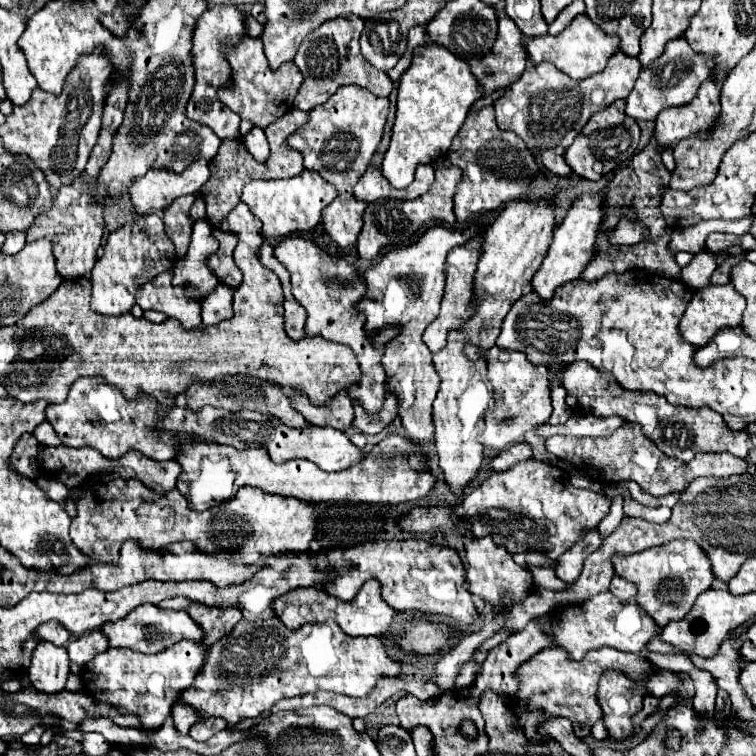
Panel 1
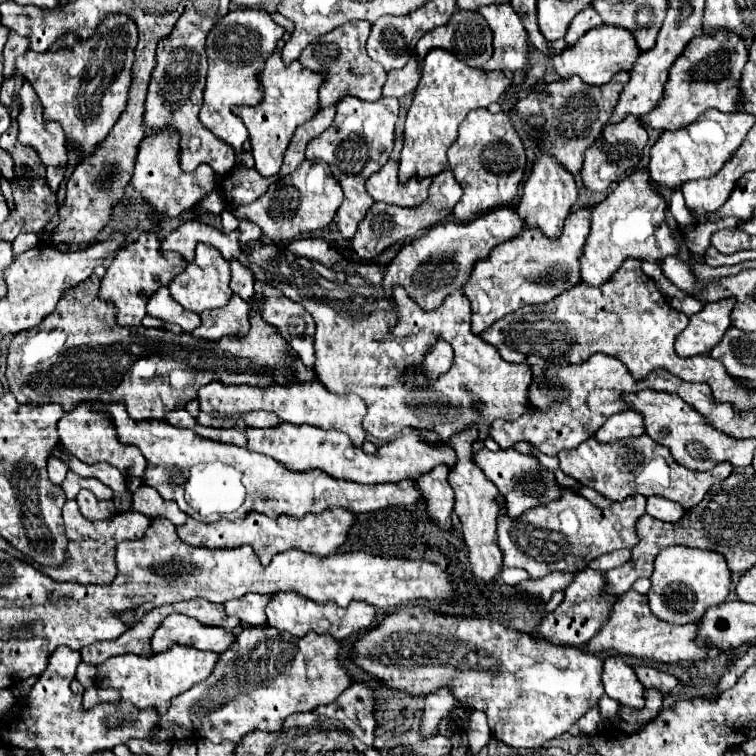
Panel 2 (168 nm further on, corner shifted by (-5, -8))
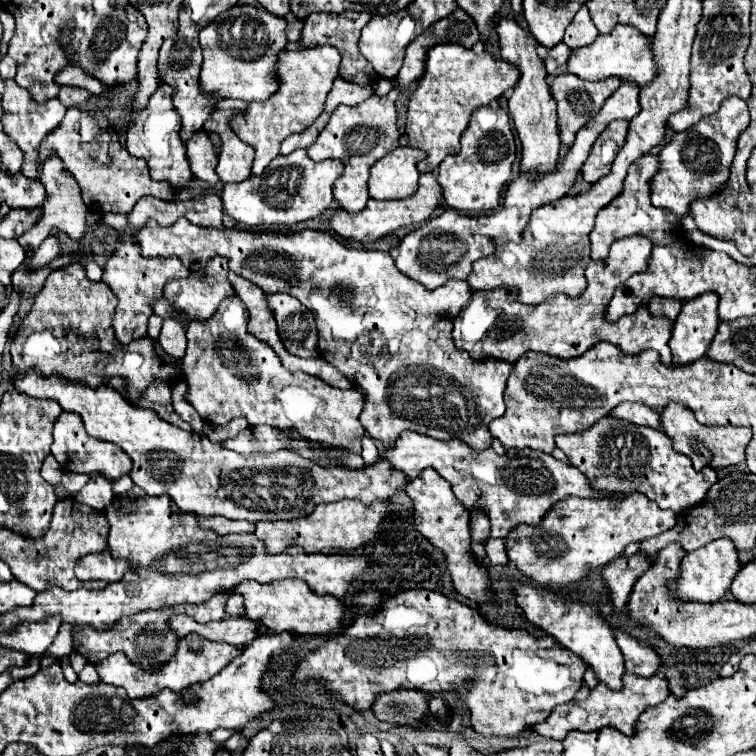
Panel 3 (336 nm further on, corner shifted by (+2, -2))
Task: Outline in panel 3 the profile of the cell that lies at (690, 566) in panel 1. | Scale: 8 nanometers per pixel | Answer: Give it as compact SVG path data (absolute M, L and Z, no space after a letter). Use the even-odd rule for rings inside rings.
M718 538L694 552L688 552L680 566L680 578L670 584L672 594L690 602L718 602L740 570L740 558L728 538Z

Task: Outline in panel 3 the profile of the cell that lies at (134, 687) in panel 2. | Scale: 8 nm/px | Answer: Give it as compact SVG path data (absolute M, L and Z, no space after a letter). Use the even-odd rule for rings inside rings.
M194 634L194 636L184 636L180 640L176 656L168 664L164 664L162 668L142 670L142 668L130 664L122 652L116 652L116 654L110 654L106 660L98 662L96 670L98 670L98 676L104 684L114 684L118 688L124 688L130 698L146 698L148 694L156 694L164 688L170 688L172 692L180 692L196 682L204 682L204 680L212 678L218 670L222 670L230 660L240 656L240 652L242 652L242 648L236 648L232 644L208 642L206 638L200 638Z

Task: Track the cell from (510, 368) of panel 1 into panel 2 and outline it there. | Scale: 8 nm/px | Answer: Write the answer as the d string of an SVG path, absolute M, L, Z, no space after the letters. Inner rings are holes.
M197 218L185 222L177 230L173 230L161 242L161 248L163 250L175 250L185 260L191 260L195 256L197 242L215 246L227 260L229 258L239 258L245 266L249 266L253 270L255 280L269 282L271 286L277 286L277 288L285 290L287 298L291 298L293 302L299 302L299 304L305 306L305 310L313 316L313 320L317 324L317 332L315 332L315 374L317 374L319 382L329 392L337 392L337 394L351 392L351 394L357 394L357 396L363 398L363 402L367 404L367 414L365 414L365 420L363 420L363 428L373 438L391 440L393 438L393 426L399 426L399 428L413 426L413 428L431 428L431 430L435 430L439 434L439 438L449 440L453 432L467 428L465 404L473 404L473 400L475 402L479 400L481 404L485 404L483 418L481 418L481 436L473 444L473 450L479 452L481 448L485 448L485 438L489 436L489 424L493 420L497 420L497 418L517 420L519 416L523 416L525 412L531 410L531 404L529 404L529 398L527 398L527 388L531 386L531 380L533 380L531 368L527 364L509 364L509 362L505 362L499 356L495 346L487 344L481 336L475 336L471 332L469 300L459 290L449 294L439 310L425 312L409 298L409 294L403 288L395 288L393 290L393 300L395 300L397 306L393 306L393 304L389 304L389 300L385 298L385 292L381 288L381 280L383 280L383 268L381 266L345 260L323 238L301 238L301 240L293 240L289 244L251 242L251 248L253 248L251 256L245 258L239 252L237 230L229 232L229 234L223 234L215 226L199 222ZM437 338L447 340L455 350L455 360L453 360L453 366L449 368L449 372L439 376L437 380L425 378L421 374L405 376L403 370L409 364L417 364L427 354L431 344L435 344ZM469 390L473 392L473 398L463 396L463 392L469 392Z

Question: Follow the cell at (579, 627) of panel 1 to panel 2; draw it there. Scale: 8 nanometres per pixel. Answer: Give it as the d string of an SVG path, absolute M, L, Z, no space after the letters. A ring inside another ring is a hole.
M635 590L625 592L623 596L619 596L615 600L615 604L611 604L611 616L607 616L607 624L603 624L603 628L599 628L599 632L585 644L587 652L607 652L607 650L617 650L617 654L623 656L631 656L631 658L645 658L645 660L655 660L655 662L679 662L679 660L699 660L707 656L705 648L695 646L693 638L695 638L697 626L695 624L685 624L685 626L673 626L673 624L665 624L663 620L655 618L647 606L647 596L637 594Z

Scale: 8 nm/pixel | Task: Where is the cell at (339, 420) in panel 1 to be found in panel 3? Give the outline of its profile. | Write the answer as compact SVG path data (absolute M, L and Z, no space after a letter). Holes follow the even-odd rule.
M226 298L212 318L190 322L186 328L188 348L182 360L188 384L186 400L200 418L212 426L222 426L242 416L248 420L248 426L268 424L280 430L294 430L310 442L360 454L360 440L364 436L364 426L360 426L362 392L340 390L316 376L284 370L274 350L248 334L246 322L248 312L244 302Z

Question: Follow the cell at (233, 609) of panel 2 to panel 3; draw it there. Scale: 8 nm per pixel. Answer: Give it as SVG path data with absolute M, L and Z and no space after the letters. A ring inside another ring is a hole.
M240 594L228 596L226 614L228 614L228 616L242 616L242 614L244 614L244 602L242 602L242 596L240 596Z

